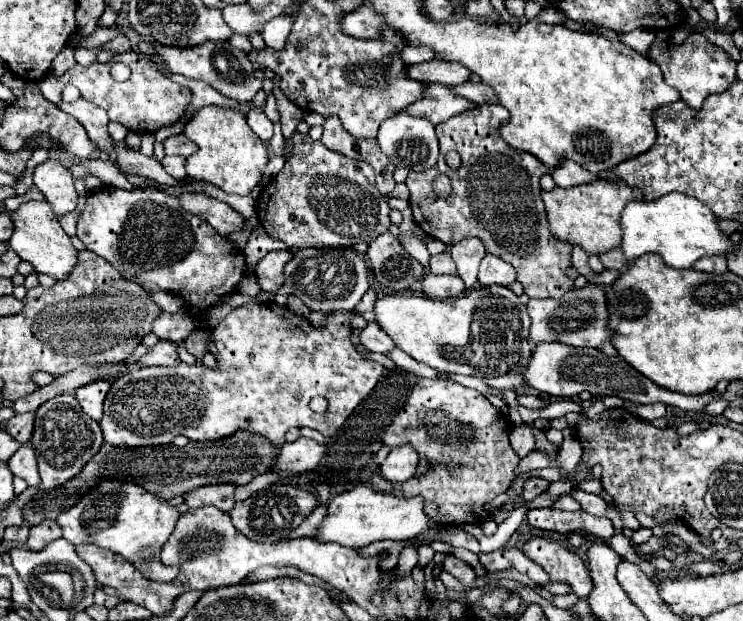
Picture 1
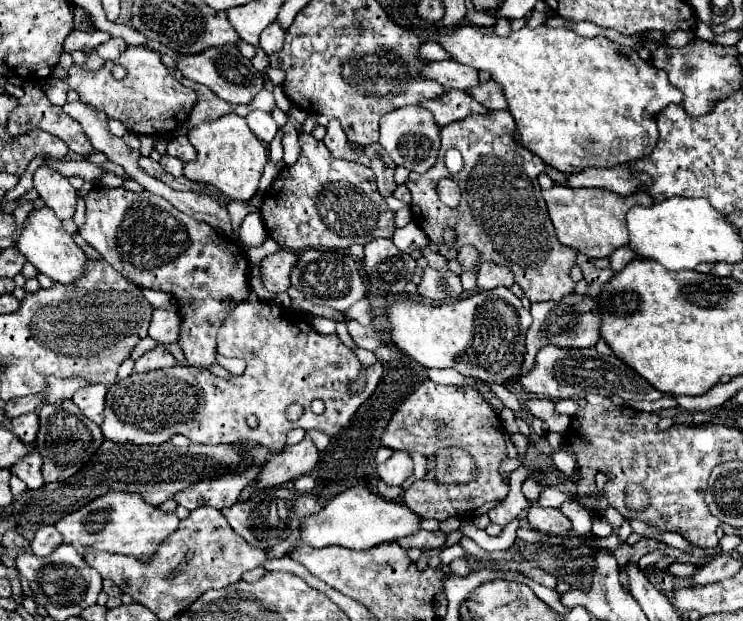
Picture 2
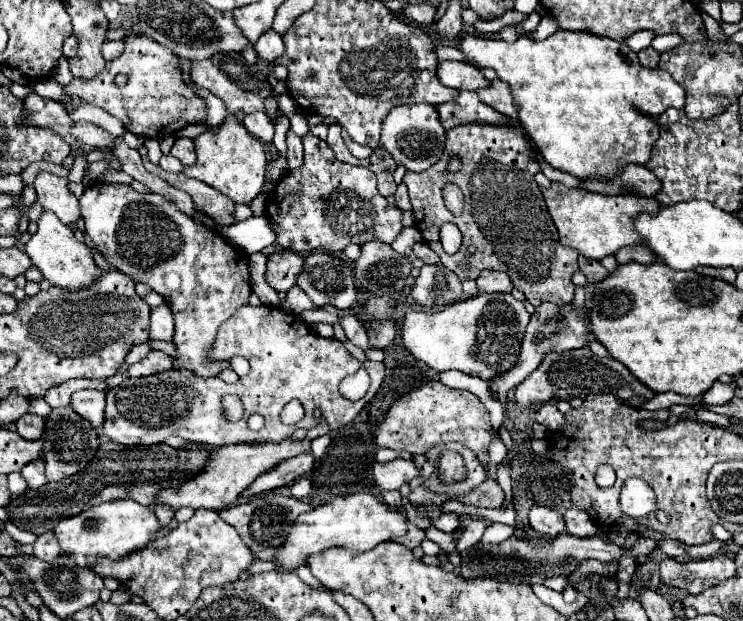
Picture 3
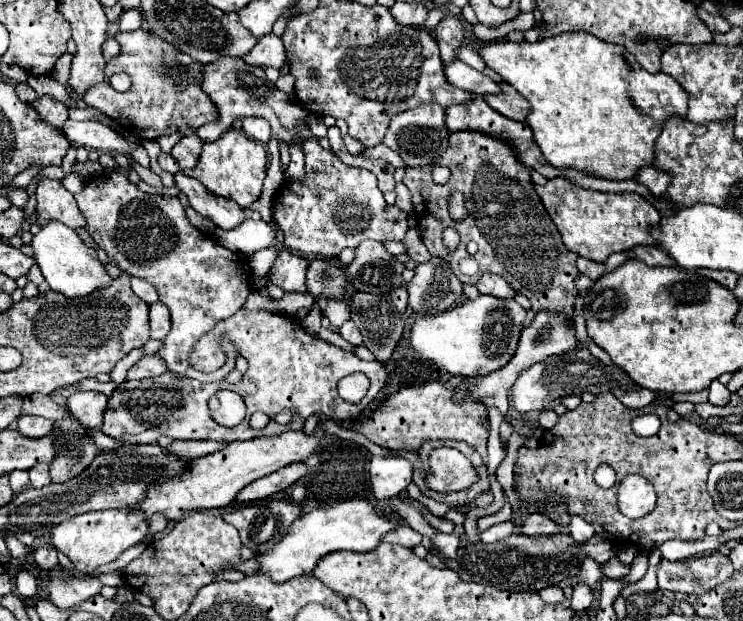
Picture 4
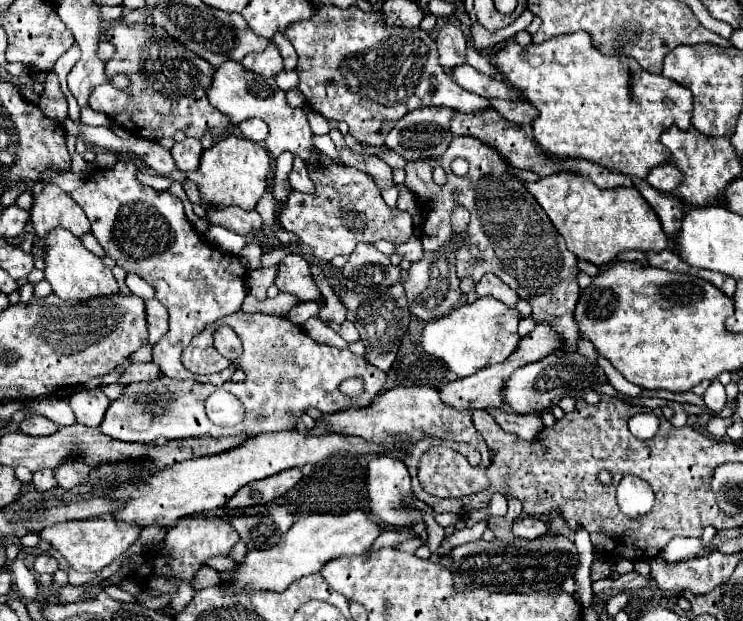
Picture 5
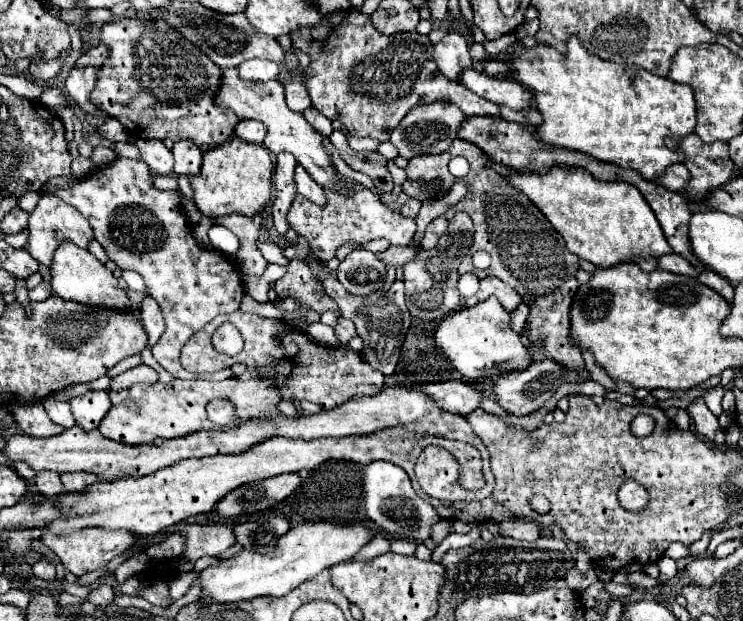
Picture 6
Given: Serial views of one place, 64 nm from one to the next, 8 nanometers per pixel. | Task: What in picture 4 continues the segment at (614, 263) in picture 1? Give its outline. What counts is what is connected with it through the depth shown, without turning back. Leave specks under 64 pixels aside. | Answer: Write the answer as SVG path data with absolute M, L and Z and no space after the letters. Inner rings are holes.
M634 246L634 248L624 250L624 252L632 254L632 258L638 258L648 266L674 266L672 260L668 258L668 254L662 254L654 246Z

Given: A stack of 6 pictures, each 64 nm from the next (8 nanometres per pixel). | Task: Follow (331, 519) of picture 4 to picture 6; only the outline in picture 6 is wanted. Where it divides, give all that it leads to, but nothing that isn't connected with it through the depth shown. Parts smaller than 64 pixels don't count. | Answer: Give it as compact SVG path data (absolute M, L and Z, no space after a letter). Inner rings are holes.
M302 522L290 528L276 544L276 548L268 554L258 554L250 550L242 550L240 554L224 560L218 566L210 566L202 570L202 596L200 600L208 600L210 596L216 602L238 602L250 600L256 596L284 596L294 590L304 580L316 576L318 572L334 566L338 562L350 560L366 542L374 538L374 532L364 522L352 524L334 524L334 522Z

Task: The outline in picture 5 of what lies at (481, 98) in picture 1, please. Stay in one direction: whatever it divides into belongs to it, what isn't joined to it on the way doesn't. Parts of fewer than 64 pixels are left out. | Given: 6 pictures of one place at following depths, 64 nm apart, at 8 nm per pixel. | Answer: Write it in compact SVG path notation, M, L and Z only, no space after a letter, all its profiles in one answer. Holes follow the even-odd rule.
M496 98L496 100L490 100L490 102L492 102L492 108L498 114L502 114L506 120L512 120L512 122L518 122L518 124L530 124L536 118L536 108L524 98L516 100L516 102L504 102L504 100Z

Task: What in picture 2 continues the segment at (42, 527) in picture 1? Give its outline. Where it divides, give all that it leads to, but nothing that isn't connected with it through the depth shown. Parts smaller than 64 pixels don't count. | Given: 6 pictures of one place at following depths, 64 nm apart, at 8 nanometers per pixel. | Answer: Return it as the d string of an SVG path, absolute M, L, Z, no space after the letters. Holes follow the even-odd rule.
M42 524L30 542L30 550L36 556L48 556L60 542L62 542L62 538L60 538L60 532L56 530L56 526L54 524Z

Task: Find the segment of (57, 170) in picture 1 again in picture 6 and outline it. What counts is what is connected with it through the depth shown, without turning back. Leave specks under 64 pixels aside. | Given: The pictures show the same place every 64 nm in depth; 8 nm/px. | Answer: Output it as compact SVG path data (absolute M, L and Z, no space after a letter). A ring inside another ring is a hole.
M40 194L40 200L38 200L34 212L30 214L28 232L30 232L28 252L32 254L32 258L36 258L44 266L50 266L52 254L62 240L72 240L72 242L76 242L76 246L86 248L88 242L94 238L92 226L88 224L88 220L82 214L78 214L74 206L68 206L66 202L60 202L60 198L56 198L54 194Z

